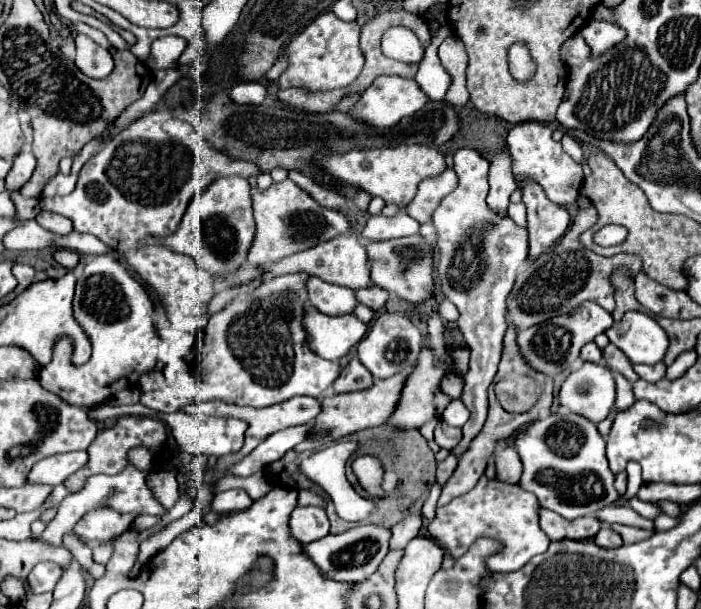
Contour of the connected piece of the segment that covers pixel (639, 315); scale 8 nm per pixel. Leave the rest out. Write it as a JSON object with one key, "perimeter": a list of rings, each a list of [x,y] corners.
{"perimeter":[[[627,311],[623,321],[611,325],[605,333],[611,343],[623,349],[631,363],[655,365],[663,361],[669,347],[665,329],[643,311]]]}

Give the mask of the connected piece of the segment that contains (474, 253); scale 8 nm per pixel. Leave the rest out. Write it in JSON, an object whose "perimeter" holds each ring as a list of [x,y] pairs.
{"perimeter":[[[459,149],[455,151],[453,161],[459,183],[457,189],[449,193],[441,207],[437,207],[433,213],[433,225],[439,235],[437,277],[441,281],[443,295],[461,313],[457,323],[471,349],[469,369],[465,373],[465,385],[459,397],[471,411],[471,419],[463,425],[461,443],[451,449],[451,453],[461,457],[487,419],[487,389],[497,373],[503,335],[507,329],[507,295],[513,289],[519,267],[527,261],[527,229],[517,227],[509,217],[495,215],[487,207],[485,197],[489,191],[489,161],[481,157],[479,151]]]}

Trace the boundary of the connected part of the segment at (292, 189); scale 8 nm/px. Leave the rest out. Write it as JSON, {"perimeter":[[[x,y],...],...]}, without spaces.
{"perimeter":[[[289,177],[281,183],[273,183],[265,191],[253,193],[253,211],[257,221],[257,235],[247,255],[247,263],[251,267],[261,267],[265,263],[279,261],[287,255],[311,249],[317,243],[339,237],[343,235],[343,231],[349,229],[347,215],[337,209],[321,207],[311,195],[307,195],[307,191],[295,185]]]}

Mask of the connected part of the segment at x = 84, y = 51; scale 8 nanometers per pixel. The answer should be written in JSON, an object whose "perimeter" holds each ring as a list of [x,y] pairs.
{"perimeter":[[[77,35],[75,37],[77,45],[77,55],[75,55],[75,65],[93,79],[105,79],[114,68],[114,60],[107,49],[97,45],[93,39],[87,35]]]}

